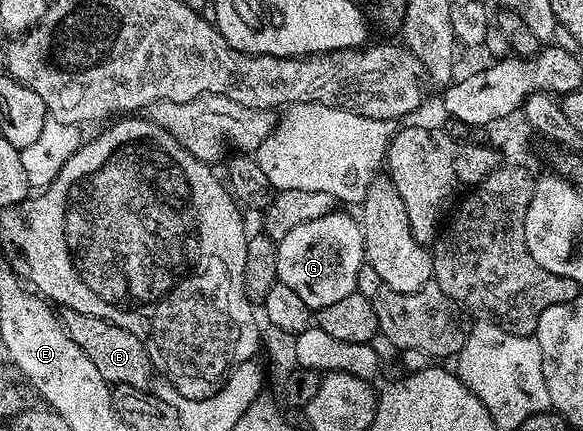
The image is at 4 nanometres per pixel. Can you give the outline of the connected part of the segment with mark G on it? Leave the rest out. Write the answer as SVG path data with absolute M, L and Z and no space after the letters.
M336 209L325 217L297 225L297 229L289 229L277 243L278 282L289 285L312 309L333 305L341 297L356 294L357 273L365 262L363 228L356 216L354 219L342 210Z

